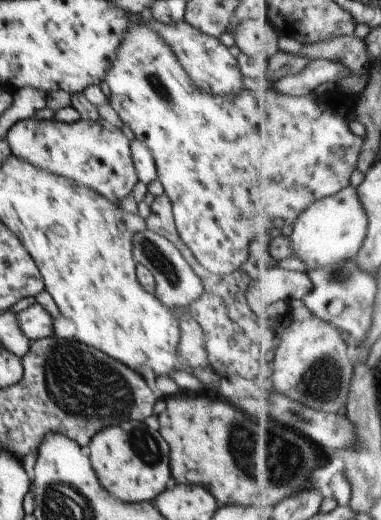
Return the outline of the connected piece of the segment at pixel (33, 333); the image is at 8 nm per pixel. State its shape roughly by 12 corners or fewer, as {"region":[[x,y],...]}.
{"region":[[38,303],[16,313],[30,341],[51,337],[53,319]]}

